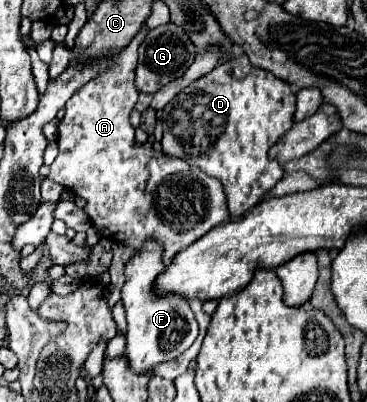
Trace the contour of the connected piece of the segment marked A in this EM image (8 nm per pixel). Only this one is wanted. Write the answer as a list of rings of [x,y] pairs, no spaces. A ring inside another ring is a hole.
[[[141,30],[129,42],[127,50],[123,50],[121,56],[115,60],[115,66],[89,80],[79,92],[69,98],[69,102],[65,104],[65,116],[59,122],[57,130],[59,156],[49,166],[47,178],[61,186],[67,186],[69,190],[73,190],[75,196],[85,200],[85,214],[91,218],[101,236],[131,246],[135,250],[141,250],[147,238],[155,238],[163,246],[163,262],[169,262],[179,250],[199,240],[211,228],[227,222],[229,210],[223,186],[217,178],[203,174],[203,170],[199,170],[197,166],[189,166],[181,158],[173,158],[153,150],[151,142],[135,142],[135,128],[129,122],[131,108],[127,110],[127,104],[135,104],[139,96],[133,86],[133,72],[137,66],[137,48],[143,42],[145,34],[147,30]]]

